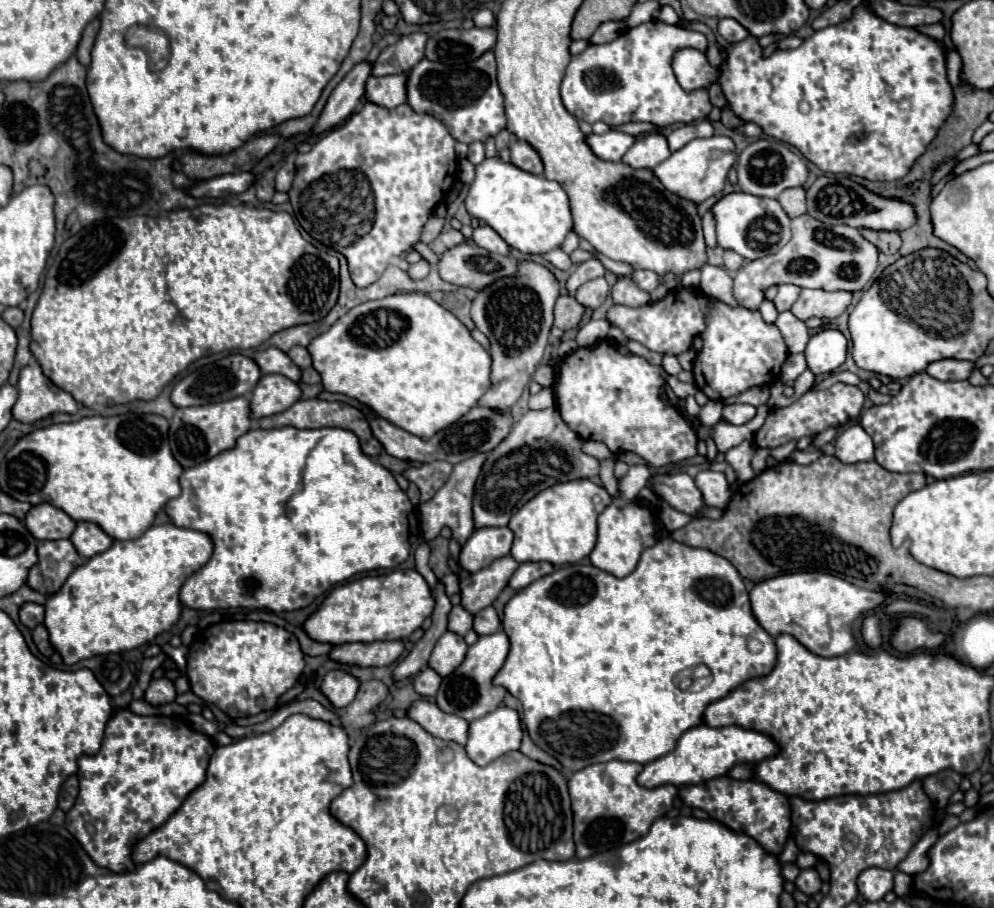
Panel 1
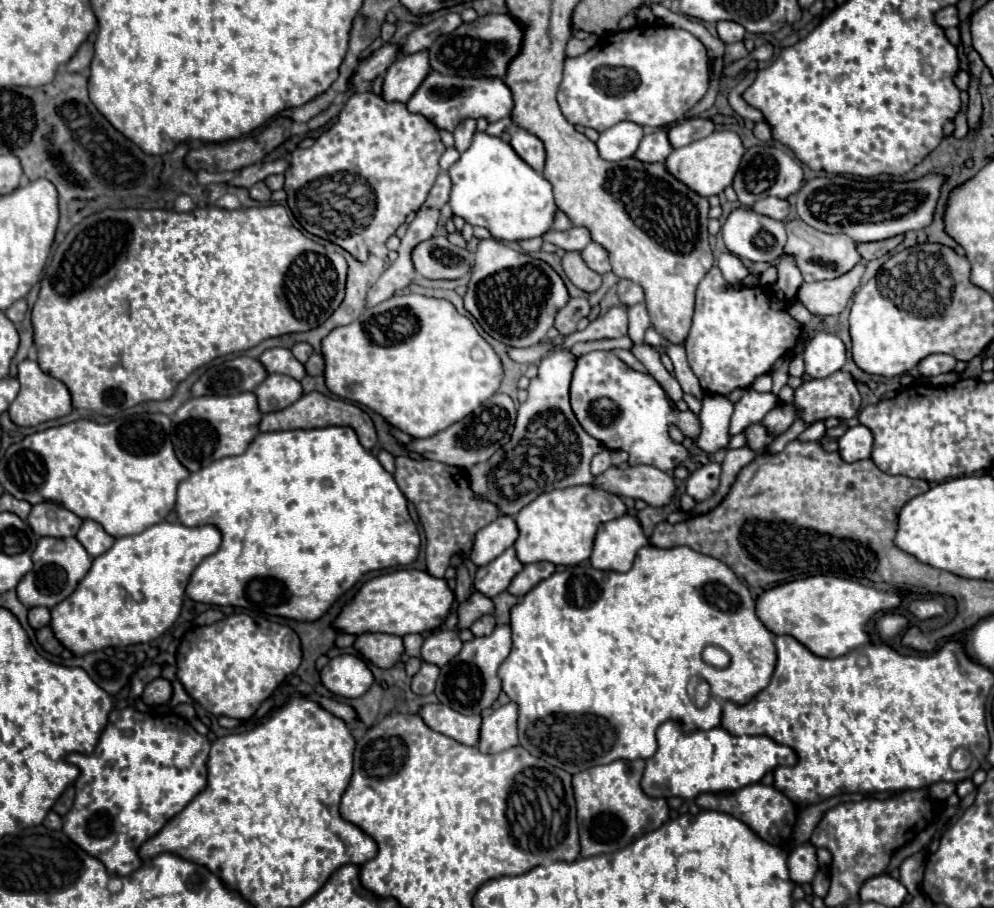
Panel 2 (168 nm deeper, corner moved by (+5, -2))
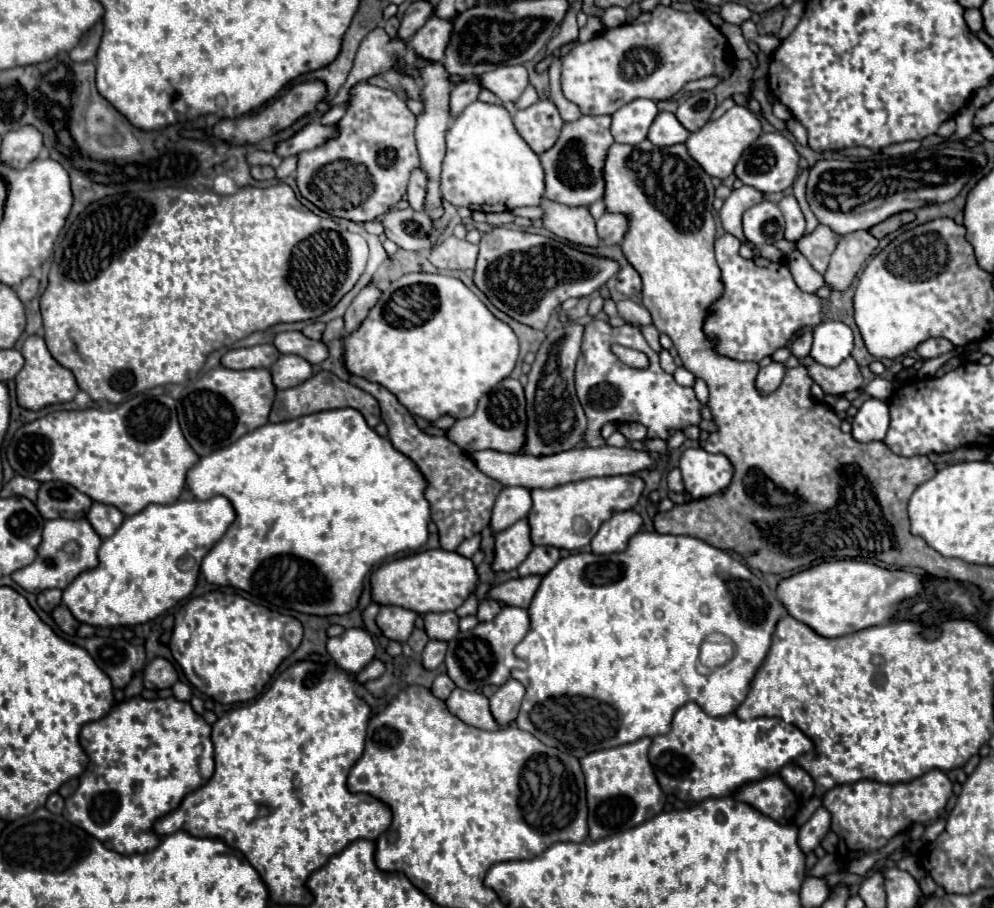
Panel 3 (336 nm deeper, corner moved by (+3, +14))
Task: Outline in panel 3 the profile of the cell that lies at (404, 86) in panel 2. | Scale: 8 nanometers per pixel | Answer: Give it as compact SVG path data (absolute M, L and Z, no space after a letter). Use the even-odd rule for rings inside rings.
M431 16L427 24L413 36L409 48L421 58L441 62L447 48L447 36L451 36L451 20L439 20L437 16Z

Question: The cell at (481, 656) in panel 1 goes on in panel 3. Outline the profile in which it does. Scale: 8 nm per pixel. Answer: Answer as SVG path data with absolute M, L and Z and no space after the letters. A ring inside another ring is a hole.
M505 606L495 620L481 622L473 630L459 632L453 640L449 640L445 666L451 680L463 690L481 690L485 684L505 684L511 676L511 670L517 666L517 658L513 648L523 640L531 622L529 612L515 606Z

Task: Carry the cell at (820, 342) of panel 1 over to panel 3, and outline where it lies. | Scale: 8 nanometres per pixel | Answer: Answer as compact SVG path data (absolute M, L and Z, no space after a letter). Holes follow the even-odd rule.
M825 320L813 330L811 356L823 366L839 366L853 350L853 332L847 324Z

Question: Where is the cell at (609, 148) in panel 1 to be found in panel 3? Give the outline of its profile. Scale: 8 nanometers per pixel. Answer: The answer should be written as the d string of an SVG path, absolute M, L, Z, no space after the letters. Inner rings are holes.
M647 98L631 100L629 104L621 106L611 118L611 134L615 142L621 144L639 144L647 138L649 126L653 124L655 116L659 114L657 104Z

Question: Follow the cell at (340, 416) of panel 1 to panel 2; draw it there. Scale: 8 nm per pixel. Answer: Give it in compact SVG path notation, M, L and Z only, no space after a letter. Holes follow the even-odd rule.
M309 392L305 396L301 396L295 404L291 404L289 408L283 408L279 412L271 412L265 414L259 430L261 432L273 432L273 430L295 430L295 428L325 428L325 426L349 426L357 432L357 438L361 442L361 446L365 450L371 450L377 442L377 434L375 434L375 426L373 420L369 418L367 412L363 412L359 406L345 402L345 400L333 400L329 396L323 396L319 392Z

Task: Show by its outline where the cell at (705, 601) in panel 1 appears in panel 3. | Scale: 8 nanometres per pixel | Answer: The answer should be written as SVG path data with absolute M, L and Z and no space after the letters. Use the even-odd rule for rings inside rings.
M637 532L631 540L625 552L619 554L607 554L607 556L597 556L597 554L587 554L587 552L579 552L579 554L571 554L567 558L561 558L557 562L557 566L547 572L547 576L543 576L543 582L529 606L529 618L531 618L531 630L527 632L527 636L515 646L515 656L521 658L525 662L523 670L513 670L511 676L515 680L519 680L525 686L525 700L521 704L519 716L517 716L517 726L525 732L531 732L535 738L543 740L543 744L559 748L561 752L567 752L575 758L583 758L591 752L597 750L605 750L605 748L615 748L619 744L629 744L635 742L639 738L653 738L653 736L661 736L667 734L671 730L671 720L673 714L677 712L677 708L681 708L687 702L697 702L703 712L707 712L709 716L727 716L733 714L735 708L739 708L739 704L745 700L747 692L749 692L749 684L757 672L757 668L761 666L761 662L765 660L769 646L771 646L771 634L779 622L779 618L783 616L785 608L779 602L777 594L761 580L757 578L751 568L741 562L735 560L731 554L709 546L703 540L691 538L691 536L671 536L671 534L657 534L657 532ZM719 632L723 636L727 636L733 644L735 644L735 656L715 668L713 674L699 674L697 672L697 662L699 662L699 648L703 644L703 640L713 634Z

